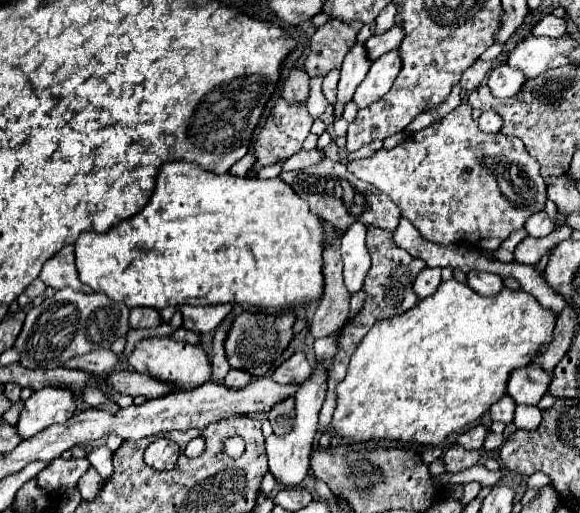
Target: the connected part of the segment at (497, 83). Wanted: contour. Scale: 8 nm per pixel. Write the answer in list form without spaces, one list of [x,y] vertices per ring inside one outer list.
[[[505,63],[497,65],[491,73],[489,73],[489,79],[487,79],[487,87],[491,89],[491,93],[497,97],[497,99],[509,99],[513,97],[519,87],[523,85],[523,73],[519,69],[513,69]]]

